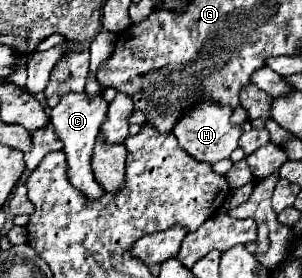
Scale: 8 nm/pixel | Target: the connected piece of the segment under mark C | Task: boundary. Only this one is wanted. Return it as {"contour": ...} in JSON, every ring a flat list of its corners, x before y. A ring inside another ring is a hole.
{"contour":[[69,93,61,99,57,107,51,109,51,123,57,131,57,137,63,143,63,153,67,159,67,179,89,201,101,199,101,195,105,195,101,185,93,179,93,171,91,171,91,151,105,117,107,117,107,103,101,99,101,95,89,97,87,93,77,93,77,95]]}

